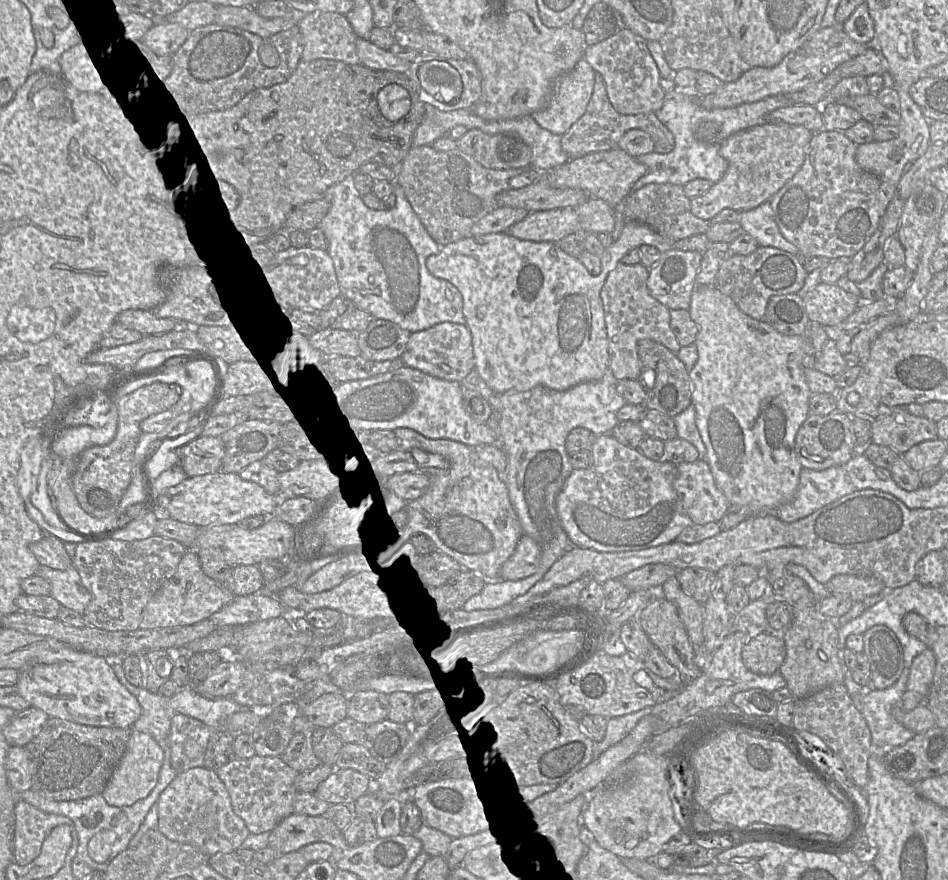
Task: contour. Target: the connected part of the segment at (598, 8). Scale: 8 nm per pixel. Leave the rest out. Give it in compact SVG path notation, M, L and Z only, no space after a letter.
M601 1L593 5L581 28L588 46L597 44L620 30L615 19L615 11Z

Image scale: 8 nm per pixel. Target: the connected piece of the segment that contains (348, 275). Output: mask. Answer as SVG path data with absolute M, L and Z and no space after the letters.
M352 178L344 179L343 181L331 186L325 192L324 198L326 198L326 200L329 202L329 211L320 222L319 228L323 231L328 241L327 253L333 262L337 282L340 289L340 297L349 300L358 309L368 312L374 317L374 319L391 321L400 326L402 329L409 331L410 333L422 331L443 322L452 322L464 325L466 323L466 319L462 311L463 299L461 293L447 280L437 278L430 274L426 267L427 258L433 254L437 254L443 246L440 246L429 236L421 221L414 213L410 203L404 194L402 187L397 184L397 178L396 183L393 184L393 189L393 195L396 199L395 206L392 209L384 210L374 210L366 207L362 201L362 196L357 193L353 186Z

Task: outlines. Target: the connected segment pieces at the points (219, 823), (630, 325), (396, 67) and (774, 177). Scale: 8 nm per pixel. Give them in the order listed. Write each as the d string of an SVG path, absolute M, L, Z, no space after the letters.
M204 766L177 774L157 804L158 830L168 839L194 846L210 857L218 852L232 854L250 834L245 822L235 814L224 783L214 770Z
M620 261L608 273L600 291L608 341L609 372L615 380L640 378L643 366L637 349L640 340L656 341L674 353L681 347L671 329L670 310L650 294L648 277L649 269L642 263L626 265Z
M356 39L360 64L374 71L397 71L407 73L411 62L400 59L389 50L381 49L370 41Z
M764 123L730 135L722 142L719 150L720 155L728 162L728 169L721 180L714 183L705 194L690 199L692 214L703 220L712 220L724 209L744 212L770 201L802 167L813 134L802 125Z

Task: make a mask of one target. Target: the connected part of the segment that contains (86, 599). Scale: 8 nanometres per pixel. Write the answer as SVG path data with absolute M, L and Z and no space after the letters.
M40 566L34 575L41 576L49 581L51 585L50 595L62 607L69 608L83 615L91 601L91 594L83 585L74 567L66 570L56 570Z

